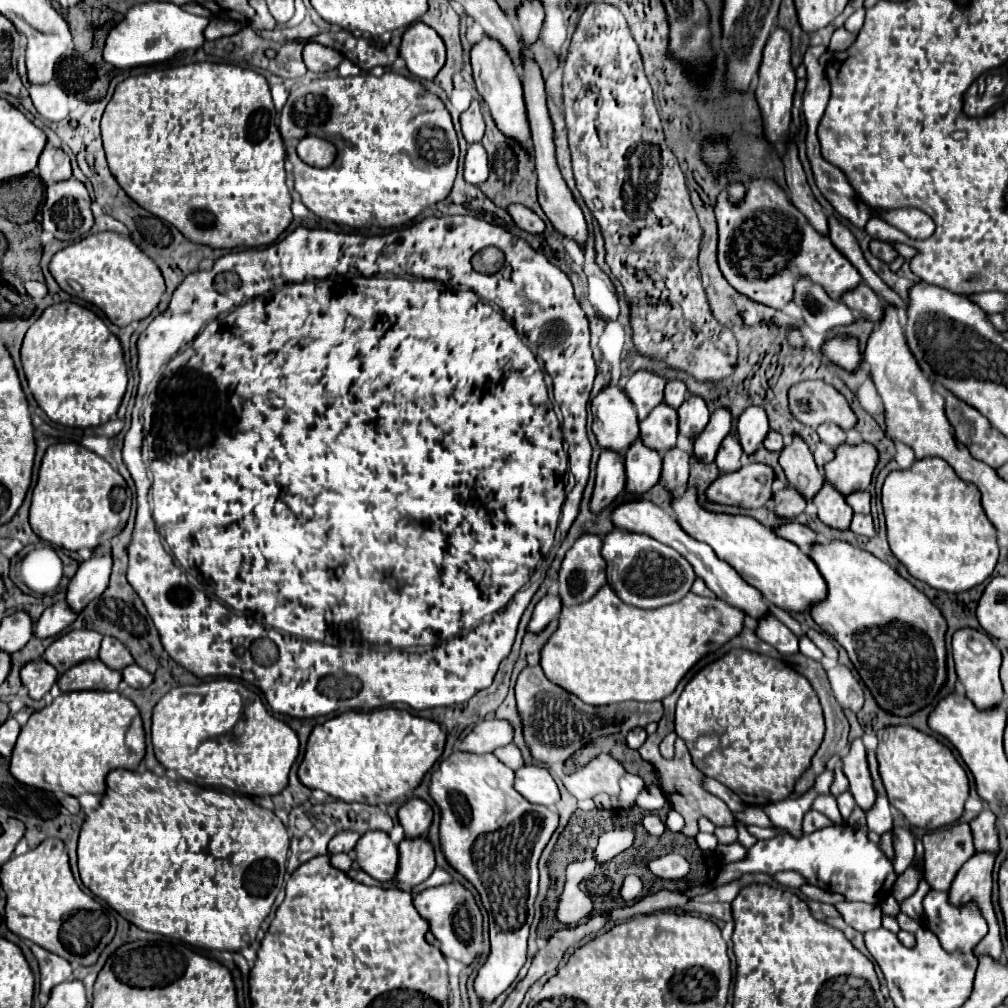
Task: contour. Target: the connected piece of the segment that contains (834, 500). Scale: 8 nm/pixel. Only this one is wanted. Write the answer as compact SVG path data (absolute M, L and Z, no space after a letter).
M824 482L822 490L818 492L818 496L812 498L812 504L818 508L818 518L838 530L846 530L850 528L850 520L852 520L852 508L848 506L846 498L832 488L832 484Z

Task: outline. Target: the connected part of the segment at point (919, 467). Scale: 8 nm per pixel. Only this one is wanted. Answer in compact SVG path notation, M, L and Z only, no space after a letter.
M922 458L916 460L908 470L890 472L882 486L882 504L890 548L914 578L926 582L936 590L956 594L966 592L992 576L998 562L996 528L984 514L978 488L970 482L960 480L942 458Z

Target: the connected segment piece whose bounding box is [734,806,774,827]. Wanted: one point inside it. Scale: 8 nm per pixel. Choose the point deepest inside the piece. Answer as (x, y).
(750, 815)

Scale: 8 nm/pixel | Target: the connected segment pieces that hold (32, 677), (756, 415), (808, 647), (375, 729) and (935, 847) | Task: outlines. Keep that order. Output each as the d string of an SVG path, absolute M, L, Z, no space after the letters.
M44 660L28 662L20 670L20 676L22 676L22 684L28 688L30 698L34 700L40 700L46 692L50 692L52 684L58 680L56 668Z
M748 406L740 420L738 420L738 440L744 448L746 454L752 454L758 444L766 438L770 426L768 426L768 416L764 408L760 406Z
M802 634L802 636L800 636L800 652L802 652L804 656L808 656L808 658L818 660L818 662L820 662L820 660L822 660L822 656L824 656L824 654L816 648L816 644L814 644L812 640L808 640L808 638L806 638L806 634Z
M393 706L370 712L350 710L326 720L310 732L298 778L312 790L322 790L344 802L380 806L412 796L424 774L442 756L446 734L440 724L412 716Z
M966 822L948 830L934 830L922 836L924 876L930 888L948 890L960 866L976 852L972 832Z

